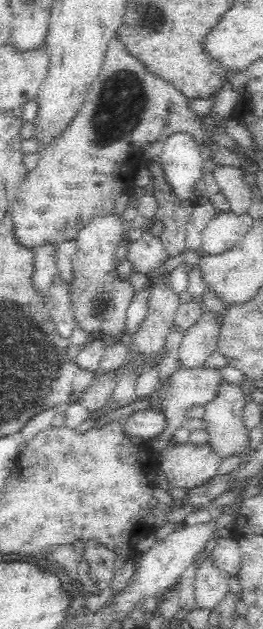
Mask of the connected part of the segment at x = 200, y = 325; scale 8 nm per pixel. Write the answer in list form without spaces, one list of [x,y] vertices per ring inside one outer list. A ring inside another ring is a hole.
[[[202,313],[197,323],[188,329],[180,339],[180,369],[191,370],[204,365],[208,355],[217,349],[218,325],[212,313]]]

